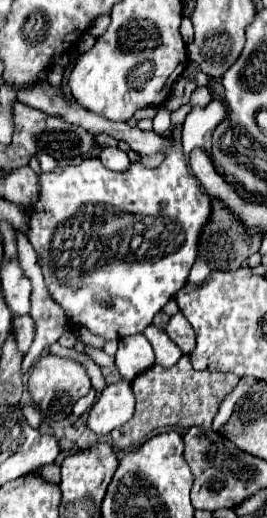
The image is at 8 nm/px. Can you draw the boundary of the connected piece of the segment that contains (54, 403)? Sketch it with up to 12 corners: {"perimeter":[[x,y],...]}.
{"perimeter":[[41,356],[29,374],[33,404],[55,422],[91,380],[75,360]]}

